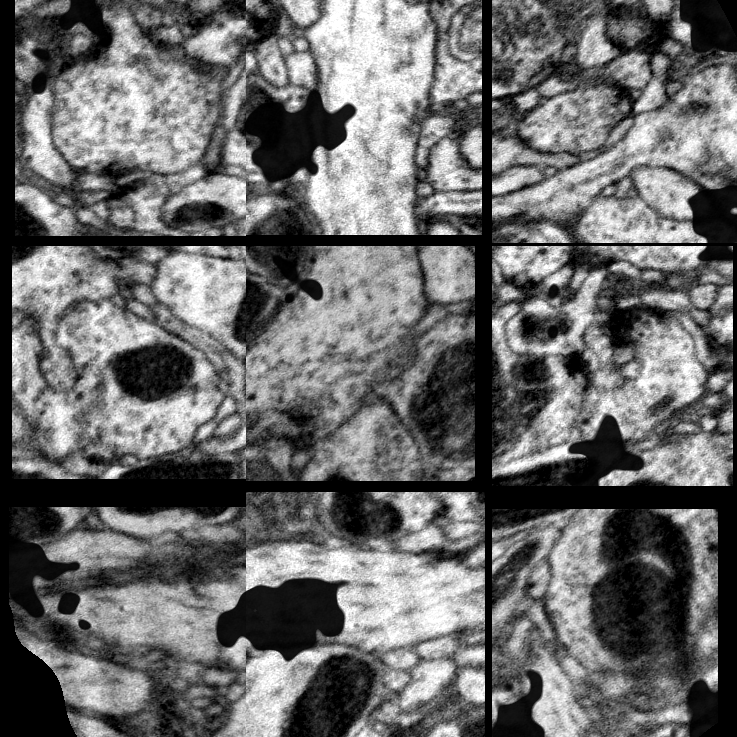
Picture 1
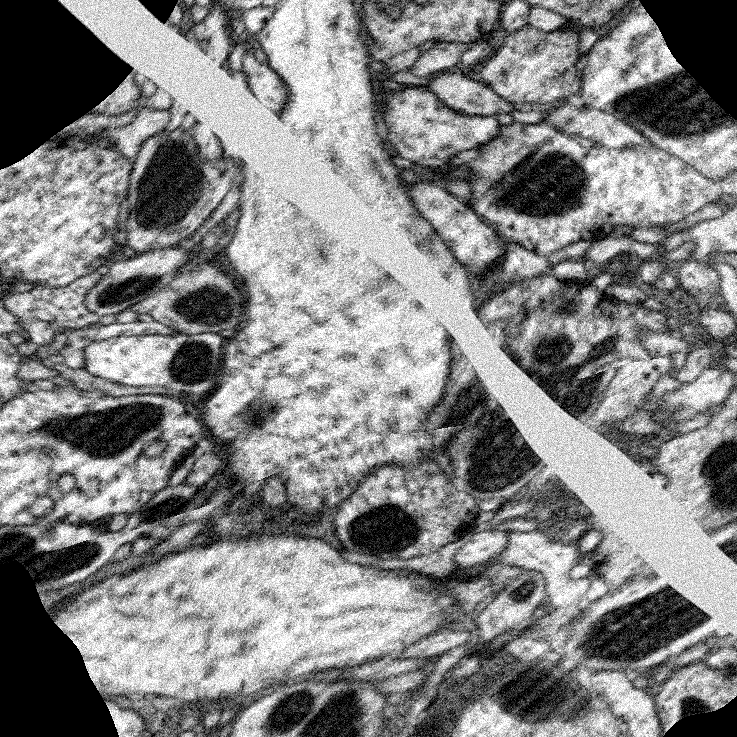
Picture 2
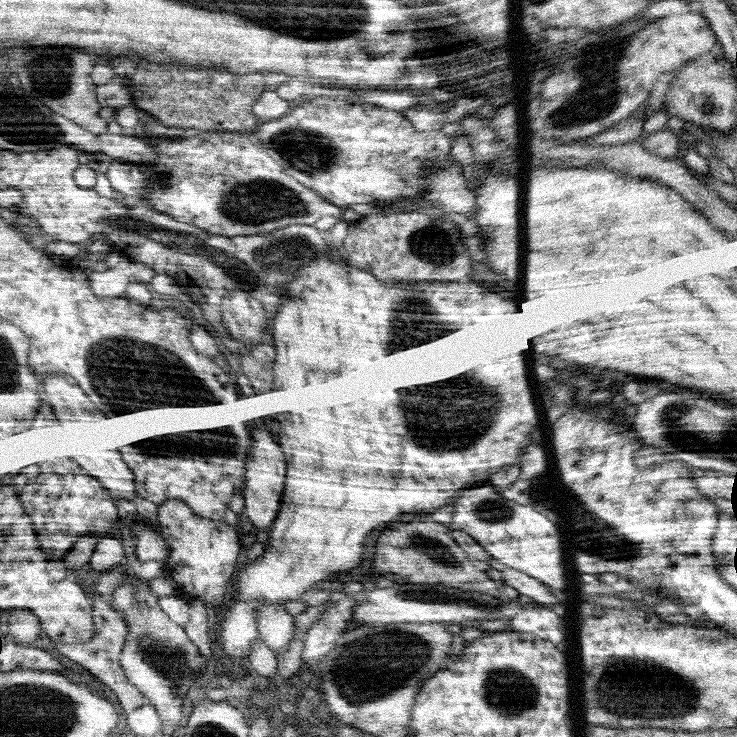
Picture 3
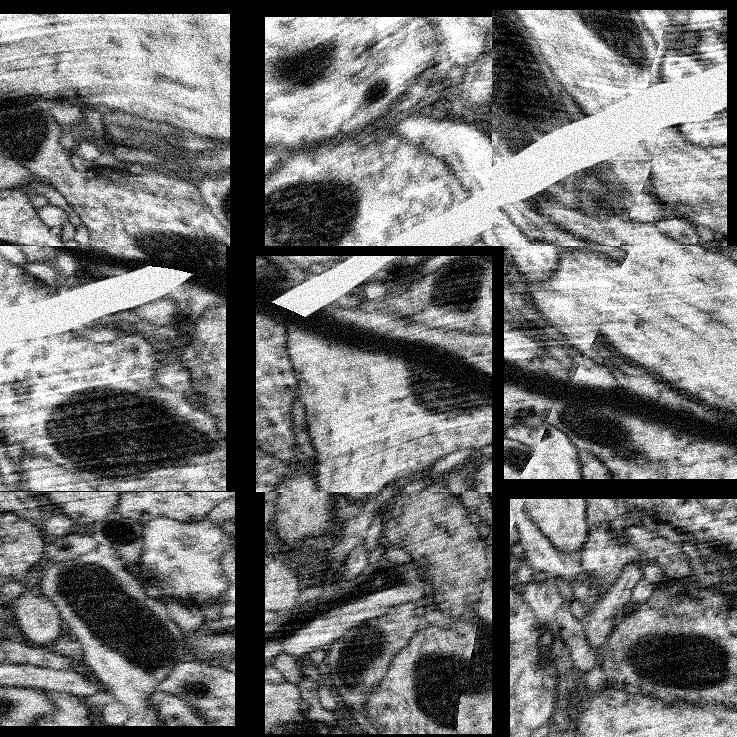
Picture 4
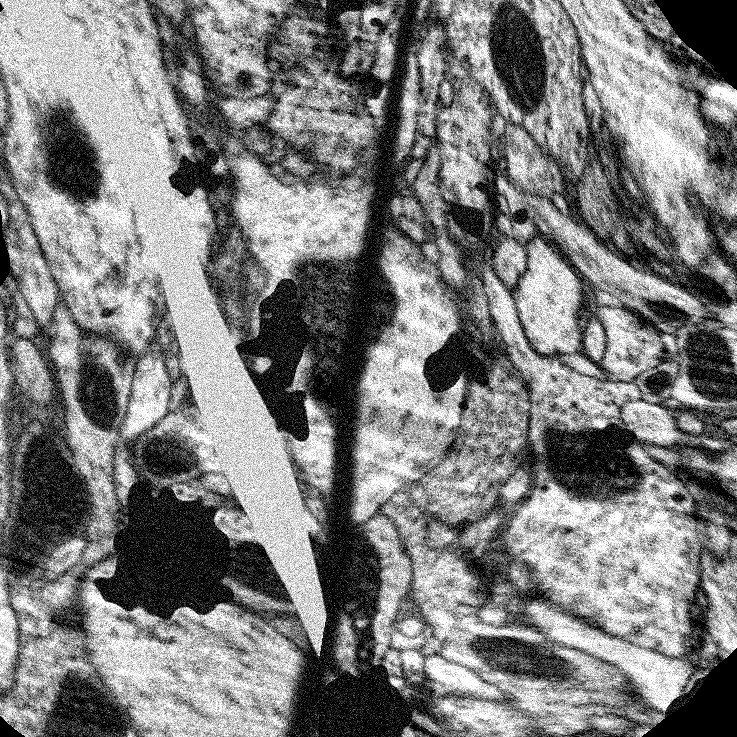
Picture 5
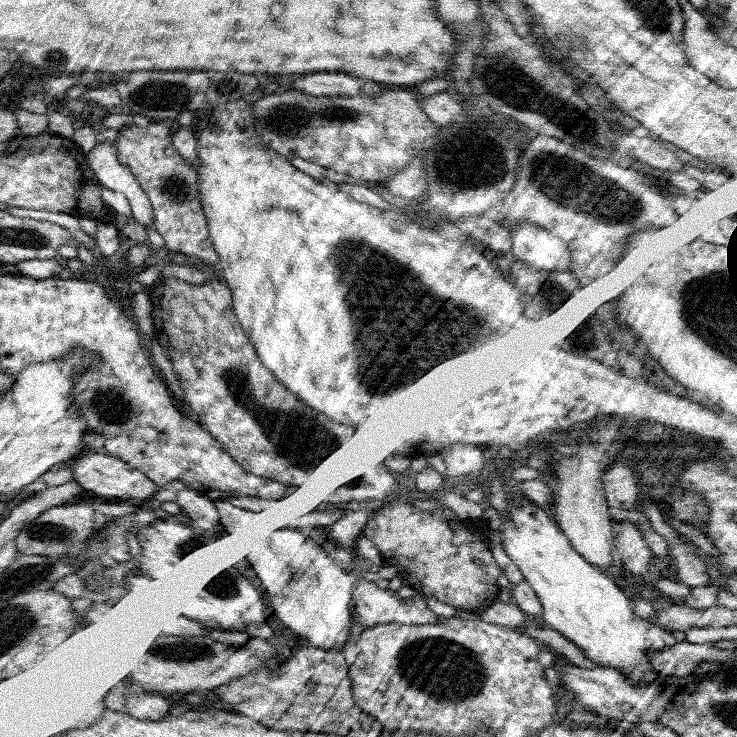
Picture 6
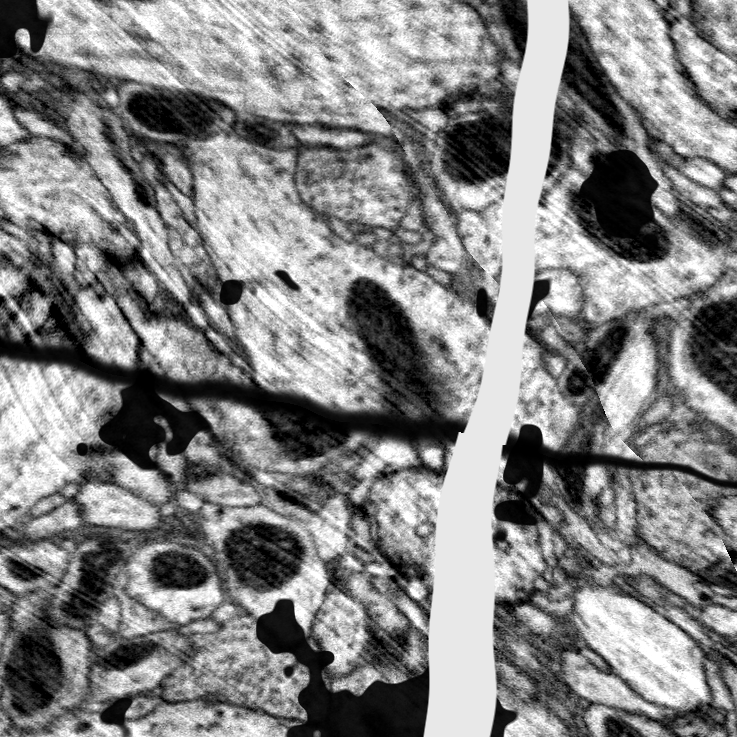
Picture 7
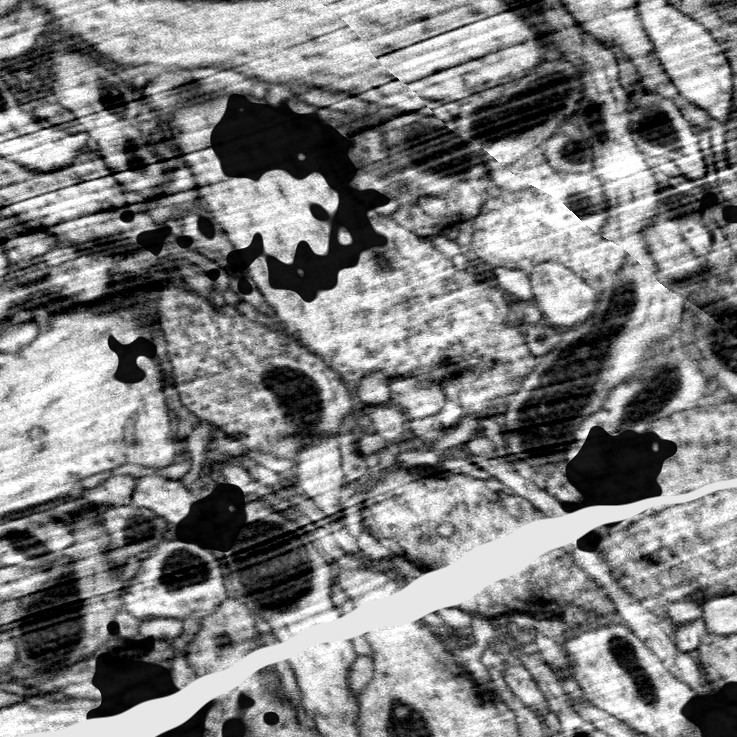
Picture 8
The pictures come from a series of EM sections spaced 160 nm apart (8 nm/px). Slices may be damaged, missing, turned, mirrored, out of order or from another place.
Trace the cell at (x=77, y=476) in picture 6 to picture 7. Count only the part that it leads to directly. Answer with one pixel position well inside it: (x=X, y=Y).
(x=106, y=507)

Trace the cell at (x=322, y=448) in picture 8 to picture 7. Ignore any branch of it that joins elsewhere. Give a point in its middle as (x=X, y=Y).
(x=332, y=523)

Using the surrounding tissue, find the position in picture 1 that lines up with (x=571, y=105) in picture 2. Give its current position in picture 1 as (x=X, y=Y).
(x=620, y=150)

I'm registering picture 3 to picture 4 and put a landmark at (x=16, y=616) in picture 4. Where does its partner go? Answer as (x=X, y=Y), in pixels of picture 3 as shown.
(x=53, y=622)

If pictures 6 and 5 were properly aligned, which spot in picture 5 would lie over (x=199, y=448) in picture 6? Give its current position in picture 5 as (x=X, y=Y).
(x=555, y=403)

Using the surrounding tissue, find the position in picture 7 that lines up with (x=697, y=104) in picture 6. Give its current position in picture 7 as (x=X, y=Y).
(x=699, y=117)

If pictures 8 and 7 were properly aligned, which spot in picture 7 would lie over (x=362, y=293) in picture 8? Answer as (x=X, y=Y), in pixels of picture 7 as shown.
(x=347, y=337)

